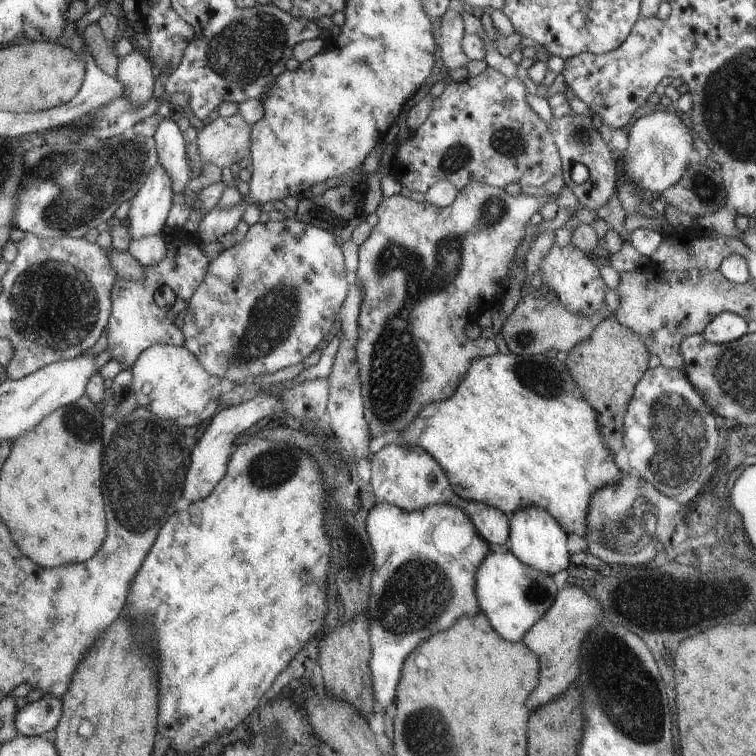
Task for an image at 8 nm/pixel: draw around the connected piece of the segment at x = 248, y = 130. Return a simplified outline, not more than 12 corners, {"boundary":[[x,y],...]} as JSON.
{"boundary":[[213,115],[197,133],[201,164],[248,159],[252,125]]}

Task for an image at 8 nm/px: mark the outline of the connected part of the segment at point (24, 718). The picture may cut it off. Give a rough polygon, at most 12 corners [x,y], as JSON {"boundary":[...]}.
{"boundary":[[51,694],[14,714],[18,734],[53,732],[61,718],[60,699]]}

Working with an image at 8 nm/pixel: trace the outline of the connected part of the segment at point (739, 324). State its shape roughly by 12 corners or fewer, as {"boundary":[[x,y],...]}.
{"boundary":[[721,311],[701,336],[727,344],[747,333],[747,321]]}

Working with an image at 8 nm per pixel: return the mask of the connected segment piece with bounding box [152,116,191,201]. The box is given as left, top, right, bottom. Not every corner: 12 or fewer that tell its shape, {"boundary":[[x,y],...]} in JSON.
{"boundary":[[163,117],[152,137],[179,201],[191,173],[177,123]]}

